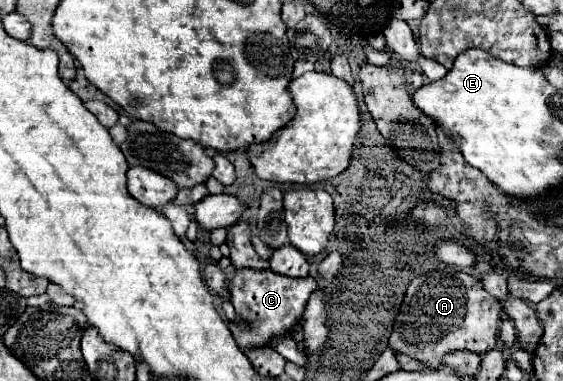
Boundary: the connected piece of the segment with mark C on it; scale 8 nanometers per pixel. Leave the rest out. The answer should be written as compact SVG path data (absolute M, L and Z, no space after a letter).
M239 268L235 276L229 280L229 294L235 312L245 322L245 326L239 326L237 322L227 322L239 348L243 352L249 352L267 346L277 336L291 336L293 328L301 322L305 304L315 288L317 288L317 280L313 276L289 278L283 274L275 274L269 268L267 270Z

